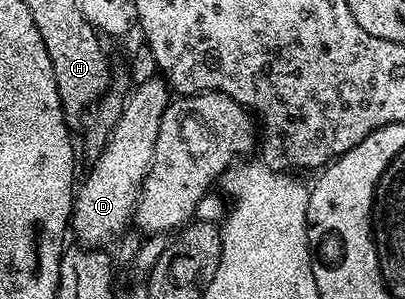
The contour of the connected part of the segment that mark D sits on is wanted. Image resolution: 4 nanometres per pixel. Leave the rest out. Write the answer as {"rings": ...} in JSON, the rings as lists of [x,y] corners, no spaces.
{"rings":[[[155,76],[144,84],[134,86],[123,101],[120,120],[112,128],[110,138],[101,156],[93,159],[90,175],[81,179],[74,195],[72,234],[79,243],[90,248],[102,248],[122,229],[131,225],[142,181],[150,170],[156,148],[156,136],[160,136],[160,124],[164,112],[171,109],[172,91],[165,78]]]}

